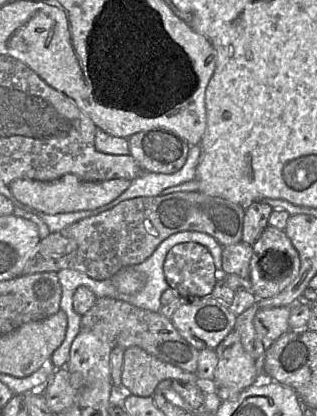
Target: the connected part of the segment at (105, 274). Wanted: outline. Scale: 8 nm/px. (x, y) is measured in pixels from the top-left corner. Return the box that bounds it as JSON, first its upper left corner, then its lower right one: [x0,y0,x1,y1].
[21,191,244,281]

